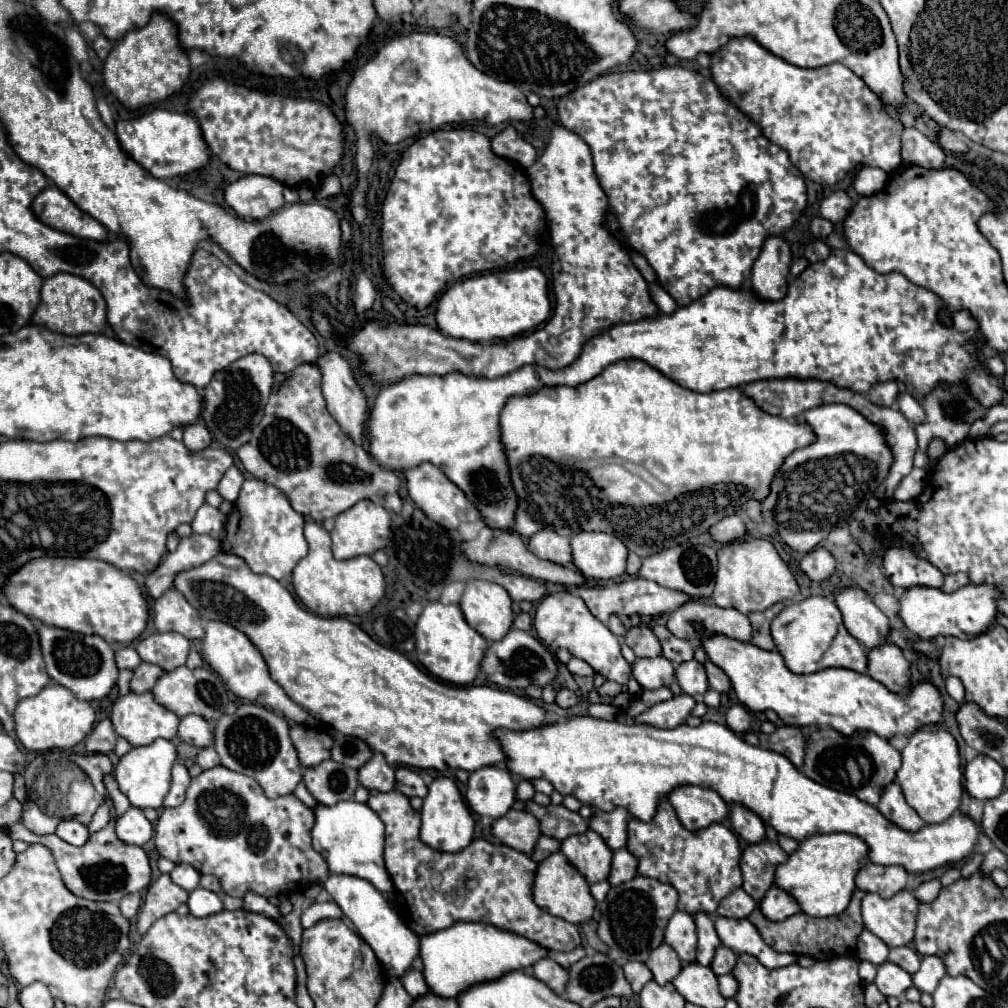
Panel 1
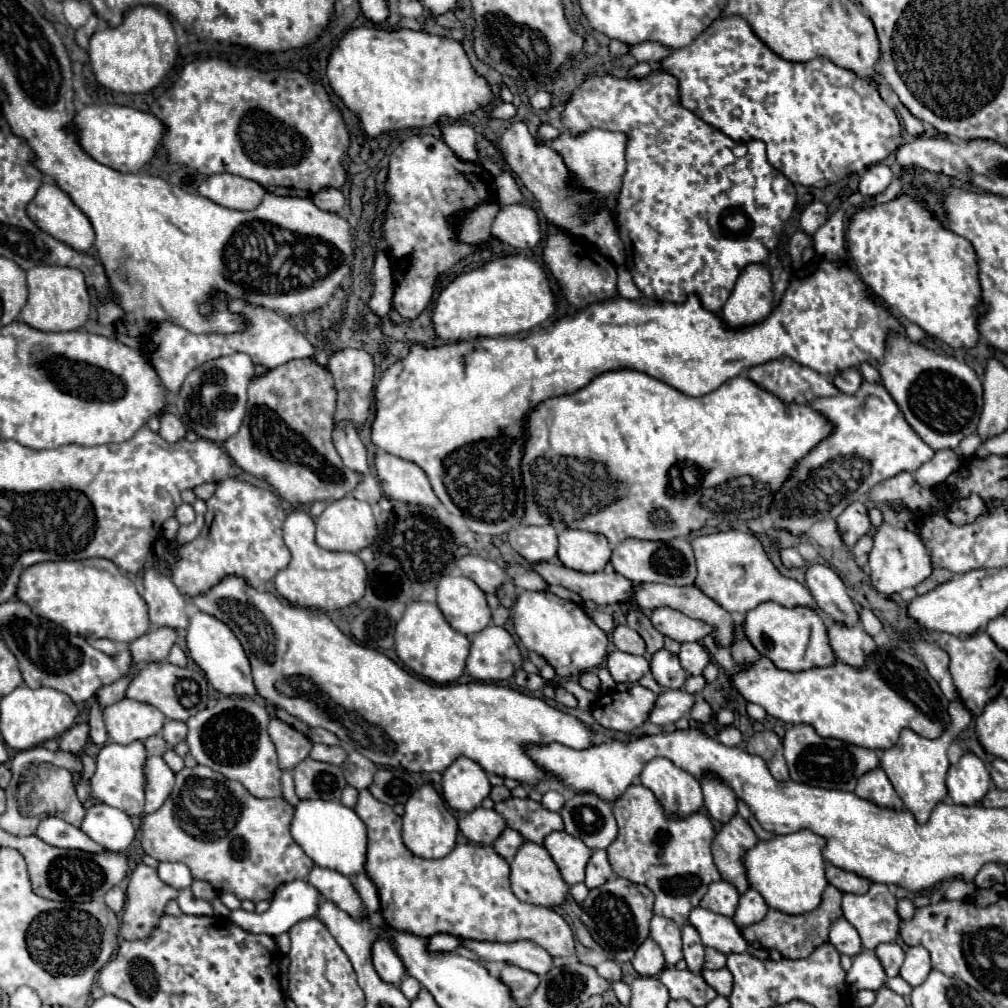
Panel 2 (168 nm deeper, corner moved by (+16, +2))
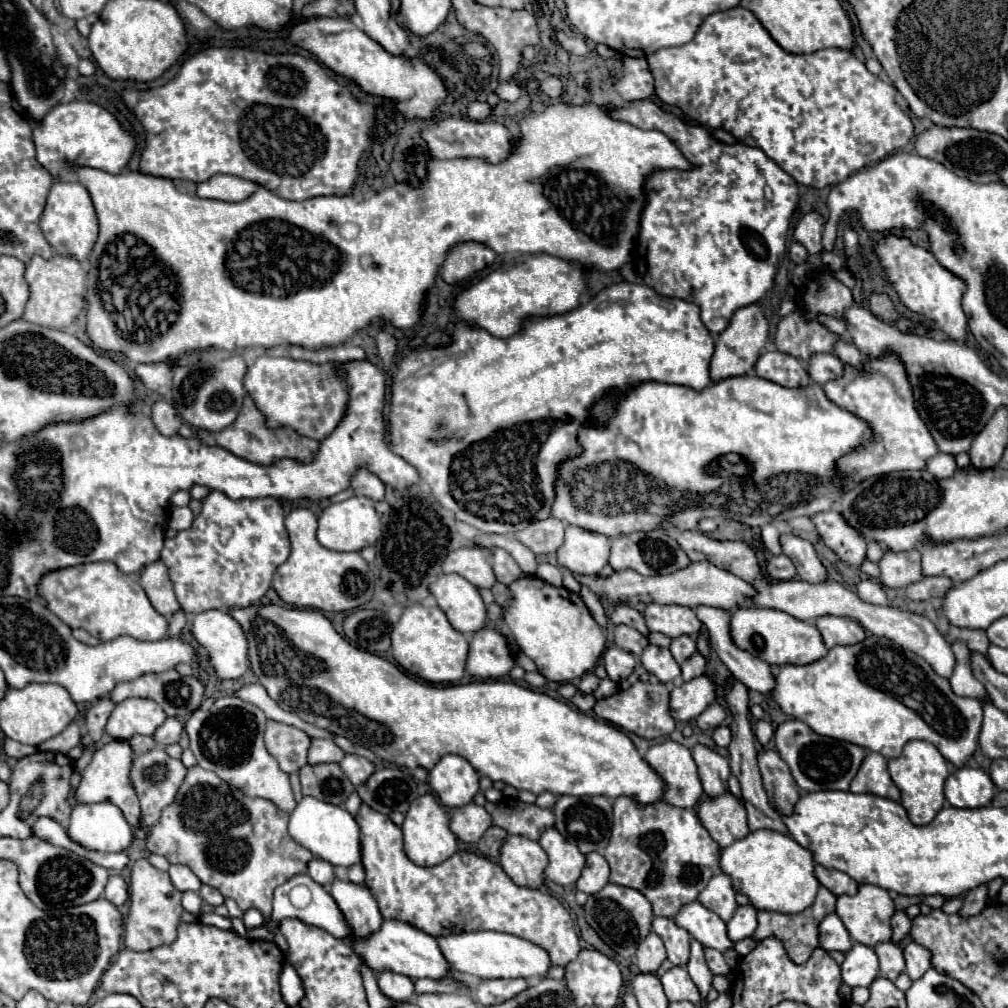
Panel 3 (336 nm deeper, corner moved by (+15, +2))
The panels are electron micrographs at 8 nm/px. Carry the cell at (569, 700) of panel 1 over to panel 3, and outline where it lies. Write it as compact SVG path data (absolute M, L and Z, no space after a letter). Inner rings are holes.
M577 692L577 694L573 696L571 702L573 702L579 710L589 712L589 710L595 706L595 696L591 696L591 694L583 694L583 692Z

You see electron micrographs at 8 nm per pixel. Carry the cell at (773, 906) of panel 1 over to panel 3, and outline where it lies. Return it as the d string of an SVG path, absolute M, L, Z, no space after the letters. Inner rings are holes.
M741 906L733 914L733 918L727 922L727 936L735 944L739 940L745 940L753 936L757 928L757 912L753 906Z

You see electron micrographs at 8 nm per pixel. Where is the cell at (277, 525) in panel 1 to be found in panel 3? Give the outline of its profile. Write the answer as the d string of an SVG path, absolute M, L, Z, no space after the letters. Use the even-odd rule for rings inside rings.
M213 490L203 500L203 510L199 516L195 516L193 526L189 530L177 532L175 538L167 538L165 548L161 552L161 560L169 566L169 574L173 578L173 588L181 608L185 612L199 614L209 608L235 610L259 602L271 588L275 568L283 564L291 552L289 534L285 530L283 520L285 520L283 506L275 498L231 500L223 492Z

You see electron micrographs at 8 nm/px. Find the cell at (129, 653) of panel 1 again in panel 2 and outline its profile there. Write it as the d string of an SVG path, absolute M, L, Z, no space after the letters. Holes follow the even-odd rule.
M88 638L88 644L94 646L96 650L100 650L100 652L108 654L108 656L116 656L116 654L118 654L116 642L112 642L112 640L108 640L108 638Z

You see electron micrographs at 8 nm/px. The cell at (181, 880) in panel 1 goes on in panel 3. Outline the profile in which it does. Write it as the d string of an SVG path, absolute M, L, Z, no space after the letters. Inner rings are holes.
M175 864L169 868L169 876L171 876L171 882L177 890L181 892L187 892L187 890L193 890L197 892L201 888L201 880L183 864Z

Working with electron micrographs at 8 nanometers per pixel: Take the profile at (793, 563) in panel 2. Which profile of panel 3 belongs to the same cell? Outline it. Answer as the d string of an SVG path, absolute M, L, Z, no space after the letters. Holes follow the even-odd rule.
M785 554L781 556L773 556L767 566L765 566L765 572L771 580L775 582L781 582L781 580L793 580L797 576L797 570L793 566L793 562L789 558L785 558Z

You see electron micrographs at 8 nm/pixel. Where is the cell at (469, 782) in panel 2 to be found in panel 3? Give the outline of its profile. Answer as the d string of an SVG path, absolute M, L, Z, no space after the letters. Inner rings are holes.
M445 754L429 770L429 786L439 796L443 806L459 808L469 804L479 792L479 776L473 766L465 762L465 758Z

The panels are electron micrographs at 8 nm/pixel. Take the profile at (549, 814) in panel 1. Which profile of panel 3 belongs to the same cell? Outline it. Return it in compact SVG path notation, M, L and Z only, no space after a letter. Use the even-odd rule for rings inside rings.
M503 798L499 802L487 802L485 810L491 814L493 824L507 830L509 834L519 834L519 836L527 836L531 840L539 840L539 836L547 830L553 828L553 812L547 808L539 808L535 804L525 804L517 798Z

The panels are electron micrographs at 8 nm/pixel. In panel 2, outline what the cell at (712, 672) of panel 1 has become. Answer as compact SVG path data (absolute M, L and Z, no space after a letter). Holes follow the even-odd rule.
M684 642L678 654L682 668L690 674L690 676L700 676L706 668L706 664L710 662L710 654L706 652L704 646L700 646L698 642Z

